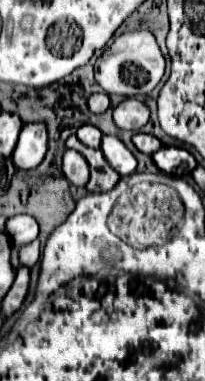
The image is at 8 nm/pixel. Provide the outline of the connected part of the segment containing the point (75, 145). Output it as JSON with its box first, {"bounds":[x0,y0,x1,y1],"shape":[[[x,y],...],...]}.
{"bounds":[66,136,120,192],"shape":[[[70,136],[66,141],[66,147],[78,150],[90,166],[90,180],[86,184],[88,192],[108,192],[116,186],[116,182],[120,180],[120,174],[108,164],[102,150],[94,150],[94,148],[84,146],[77,136]]]}

